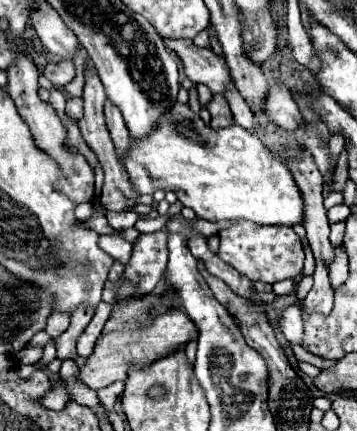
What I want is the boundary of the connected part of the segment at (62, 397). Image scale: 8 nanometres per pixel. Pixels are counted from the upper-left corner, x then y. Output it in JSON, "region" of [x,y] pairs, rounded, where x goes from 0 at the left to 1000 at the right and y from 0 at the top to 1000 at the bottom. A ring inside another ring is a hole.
{"region":[[[162,886],[162,891],[118,923],[118,937],[123,937],[129,947],[140,947],[140,951],[174,951],[190,928],[196,928],[196,919],[190,919],[190,910],[179,905],[179,891]]]}

